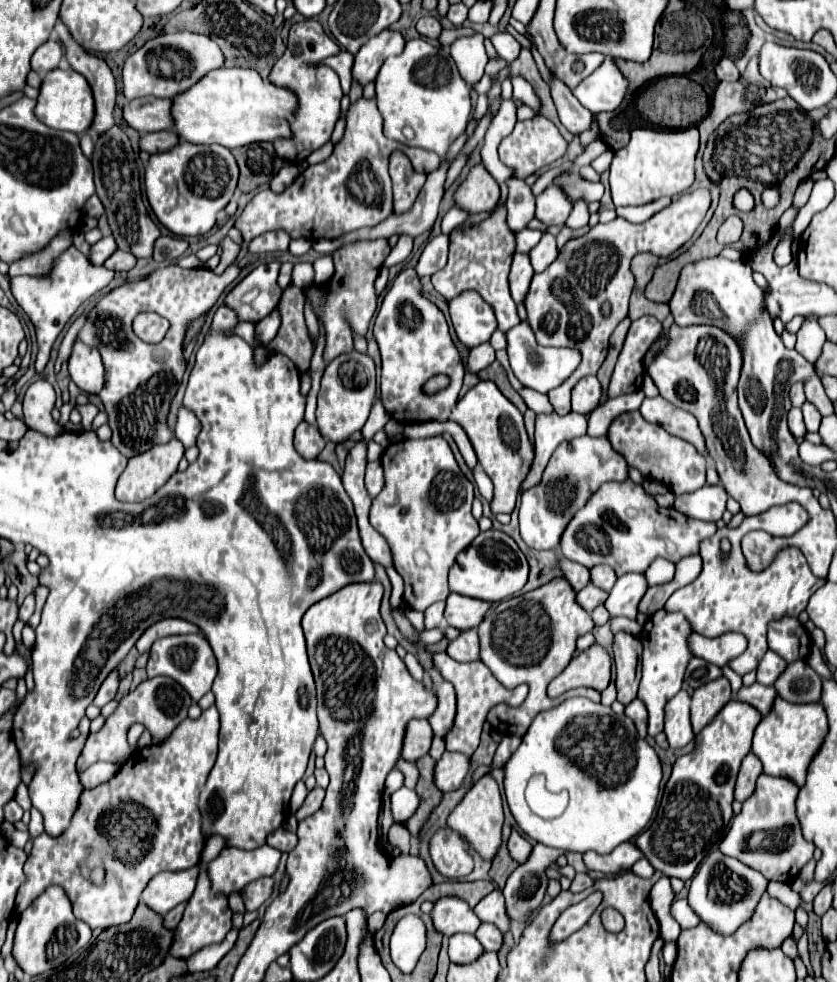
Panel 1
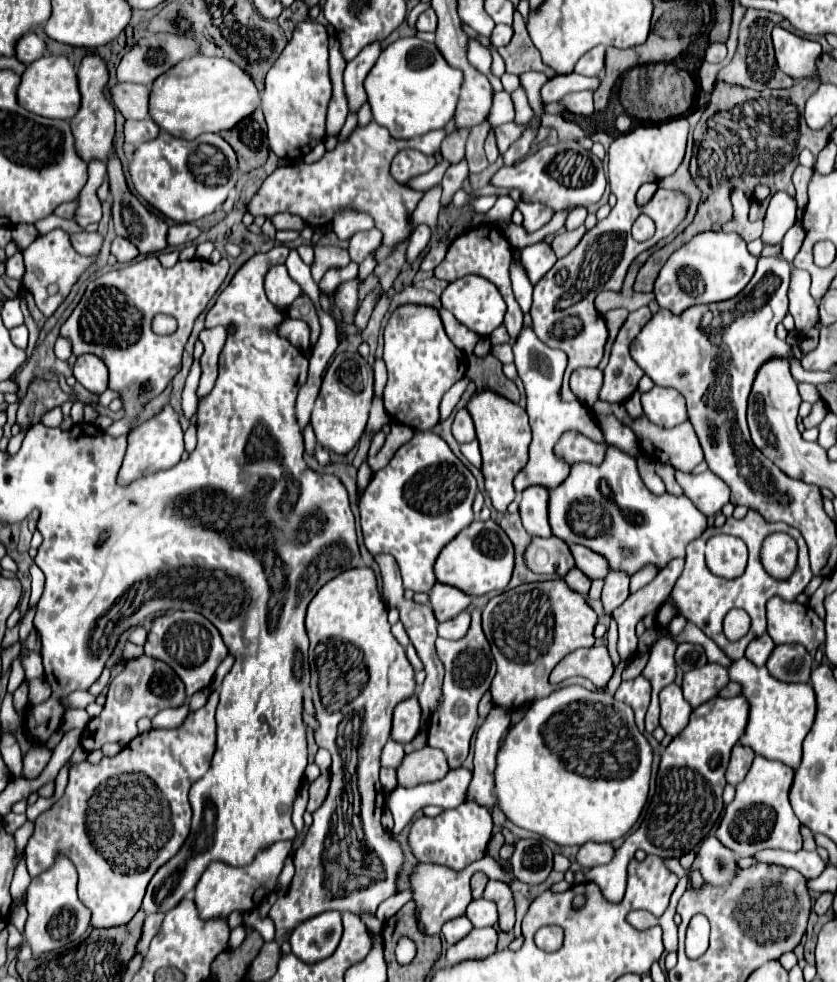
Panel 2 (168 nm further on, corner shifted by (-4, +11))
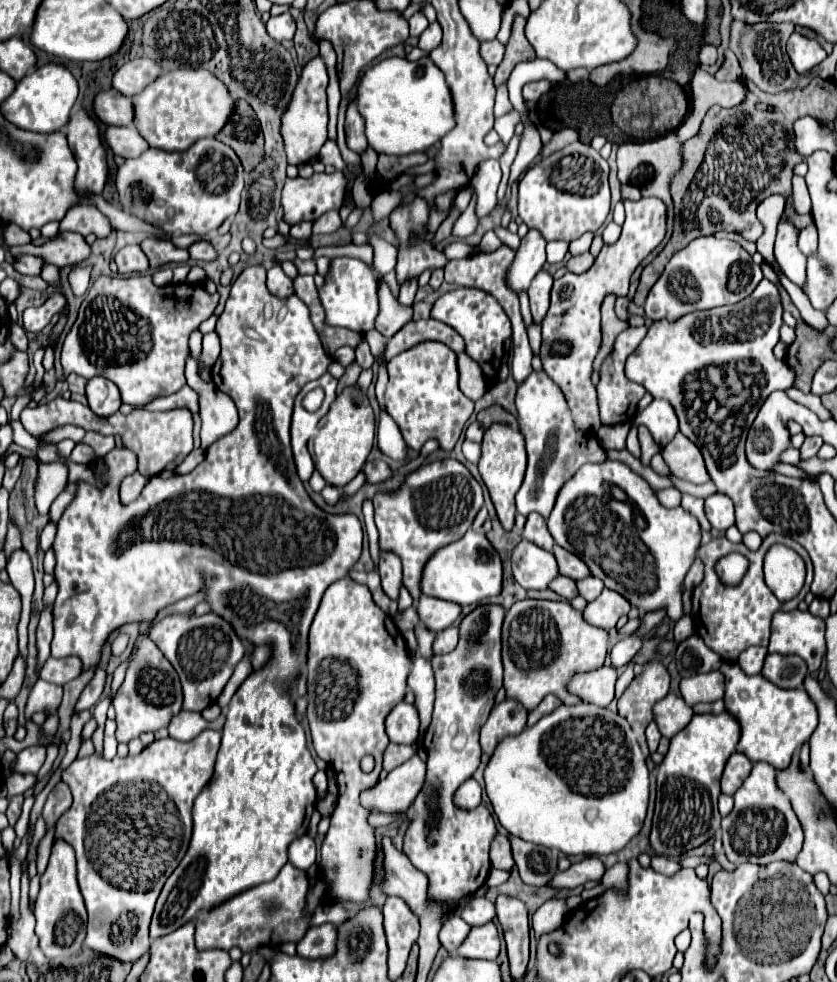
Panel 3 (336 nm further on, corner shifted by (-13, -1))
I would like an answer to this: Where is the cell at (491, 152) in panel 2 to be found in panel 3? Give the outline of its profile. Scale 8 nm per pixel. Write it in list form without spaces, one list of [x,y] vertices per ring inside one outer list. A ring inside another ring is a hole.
[[[484,160],[480,162],[474,178],[472,188],[476,192],[476,216],[488,216],[496,206],[496,190],[502,178],[502,170],[498,160]]]

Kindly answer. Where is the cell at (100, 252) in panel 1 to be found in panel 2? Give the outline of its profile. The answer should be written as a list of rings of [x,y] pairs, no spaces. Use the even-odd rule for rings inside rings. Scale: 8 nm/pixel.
[[[81,232],[81,234],[71,234],[73,246],[77,252],[85,256],[93,256],[101,250],[103,246],[103,236],[99,232]]]

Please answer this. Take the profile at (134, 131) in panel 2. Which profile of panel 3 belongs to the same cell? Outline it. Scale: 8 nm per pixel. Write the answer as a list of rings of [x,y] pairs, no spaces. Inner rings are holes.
[[[108,126],[104,132],[104,142],[116,156],[122,158],[134,158],[148,148],[146,142],[142,142],[142,136],[132,126]]]

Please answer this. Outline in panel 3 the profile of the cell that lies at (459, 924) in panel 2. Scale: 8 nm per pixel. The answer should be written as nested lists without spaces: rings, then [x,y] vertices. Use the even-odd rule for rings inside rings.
[[[458,914],[446,918],[442,922],[442,928],[440,928],[440,944],[450,952],[454,954],[456,948],[462,944],[462,938],[466,938],[466,932],[470,932],[470,926],[466,922],[462,922],[462,918]]]

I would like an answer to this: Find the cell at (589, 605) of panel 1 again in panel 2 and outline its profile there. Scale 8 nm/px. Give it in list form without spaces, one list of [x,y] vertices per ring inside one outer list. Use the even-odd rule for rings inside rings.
[[[573,568],[567,576],[565,576],[565,582],[569,584],[571,590],[587,596],[589,594],[589,588],[591,588],[591,580],[579,570],[579,568]]]

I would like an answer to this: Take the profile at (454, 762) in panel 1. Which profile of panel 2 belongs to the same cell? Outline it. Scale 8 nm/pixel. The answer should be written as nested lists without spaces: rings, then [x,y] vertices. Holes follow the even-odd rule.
[[[425,746],[405,756],[405,762],[401,764],[401,768],[397,768],[397,778],[401,786],[417,786],[441,780],[447,772],[449,764],[445,752],[441,752],[439,748]]]

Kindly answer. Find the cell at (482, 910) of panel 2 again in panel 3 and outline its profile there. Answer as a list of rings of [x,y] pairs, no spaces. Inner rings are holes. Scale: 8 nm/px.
[[[474,898],[466,904],[466,908],[460,910],[460,918],[464,922],[468,922],[470,926],[482,926],[482,924],[496,918],[494,904],[488,902],[486,898]]]

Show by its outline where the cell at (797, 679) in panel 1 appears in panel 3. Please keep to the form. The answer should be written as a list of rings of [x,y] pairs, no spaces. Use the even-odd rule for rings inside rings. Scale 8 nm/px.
[[[768,654],[762,676],[780,688],[800,688],[806,676],[806,664],[798,656]]]

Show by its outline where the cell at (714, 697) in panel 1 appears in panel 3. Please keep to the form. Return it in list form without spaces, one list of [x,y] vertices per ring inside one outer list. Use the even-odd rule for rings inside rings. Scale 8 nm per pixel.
[[[712,670],[708,674],[696,674],[690,678],[682,678],[680,694],[690,706],[694,706],[696,702],[720,700],[724,694],[724,676],[722,672]]]

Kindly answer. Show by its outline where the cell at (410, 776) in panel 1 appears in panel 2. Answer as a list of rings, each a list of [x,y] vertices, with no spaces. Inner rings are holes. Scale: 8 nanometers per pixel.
[[[389,740],[383,748],[383,754],[381,754],[381,764],[383,766],[391,766],[391,768],[399,768],[401,762],[403,762],[403,744],[395,742],[395,740]]]

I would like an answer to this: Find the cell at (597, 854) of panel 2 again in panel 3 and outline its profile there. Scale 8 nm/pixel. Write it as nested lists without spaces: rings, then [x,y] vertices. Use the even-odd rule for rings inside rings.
[[[584,858],[582,862],[572,864],[568,870],[554,874],[554,878],[548,882],[550,888],[562,890],[562,888],[576,888],[592,880],[600,880],[604,876],[604,866],[598,858]]]

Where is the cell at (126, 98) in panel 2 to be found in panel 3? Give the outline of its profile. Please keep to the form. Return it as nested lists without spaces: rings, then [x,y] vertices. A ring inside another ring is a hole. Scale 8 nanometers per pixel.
[[[100,90],[94,98],[94,116],[106,126],[130,126],[134,120],[134,108],[128,96],[116,90]]]

